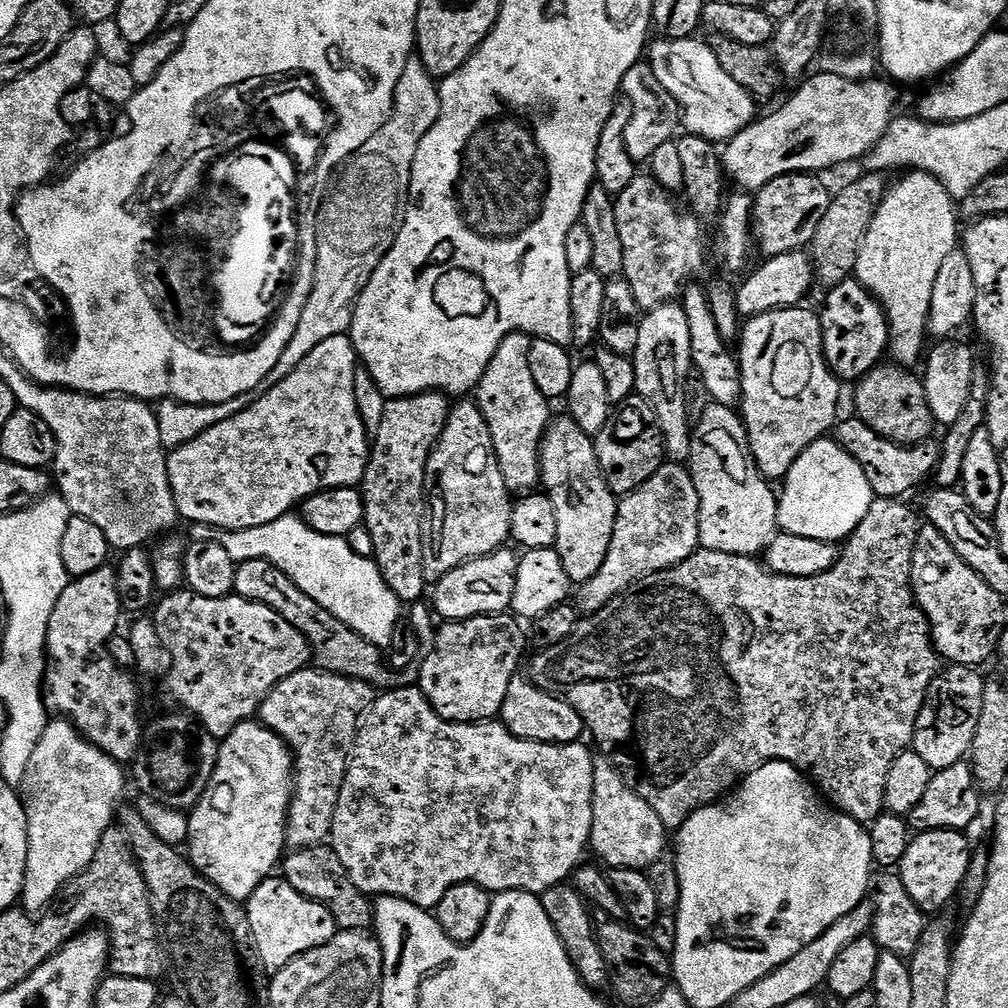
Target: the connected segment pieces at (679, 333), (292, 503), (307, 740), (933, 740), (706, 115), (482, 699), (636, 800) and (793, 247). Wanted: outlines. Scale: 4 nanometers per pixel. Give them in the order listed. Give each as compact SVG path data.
M669 302L651 309L641 319L638 330L636 392L648 400L664 434L664 450L672 462L684 462L692 454L693 429L687 423L686 380L693 364L690 346L690 325L679 303Z
M351 335L326 338L322 346L314 346L298 366L282 382L272 384L265 396L257 395L256 401L249 403L242 411L236 412L230 418L218 422L210 430L206 430L198 438L186 442L181 448L174 448L168 452L168 473L170 474L170 486L176 499L176 511L181 517L193 520L196 524L208 524L209 529L227 528L230 532L241 532L247 528L266 526L278 518L289 515L297 506L303 504L307 496L313 496L315 492L323 488L354 488L364 479L364 471L368 468L370 455L370 434L364 428L364 420L358 410L358 402L354 398L354 374L358 367L356 348L352 345Z
M309 666L279 680L270 694L260 704L259 723L265 724L272 732L277 732L294 753L294 787L292 801L288 803L288 826L286 844L289 849L308 848L313 844L324 844L331 837L334 814L346 778L348 758L356 743L356 733L361 719L372 701L378 695L365 680L354 676L343 676L338 672L325 672L316 666Z
M948 666L932 679L932 685L926 694L922 710L918 714L914 750L925 760L926 766L930 766L934 770L954 766L959 760L965 759L972 751L974 734L978 730L978 718L982 714L986 683L985 677L980 677L976 672L979 671L972 666Z
M689 38L687 40L665 40L657 39L657 44L653 43L650 48L650 63L654 70L654 76L674 99L679 102L682 109L682 124L693 136L701 136L713 142L727 142L732 137L737 136L744 128L757 119L756 107L758 101L756 97L750 95L726 70L722 70L722 62L712 53L711 47L704 44L700 38Z
M512 614L475 616L445 623L437 631L434 650L419 665L418 687L443 720L475 724L499 717L506 690L521 671L526 632L519 623Z
M608 758L596 761L594 770L594 802L592 803L591 851L597 852L613 868L638 868L647 870L660 856L665 855L664 843L670 836L664 823L654 814L654 810L636 793L636 789L624 779L615 763Z
M791 172L774 178L754 196L752 207L752 226L754 240L761 257L767 258L798 252L811 245L814 234L818 234L818 225L826 210L830 210L833 193L823 184L821 177L806 172Z

